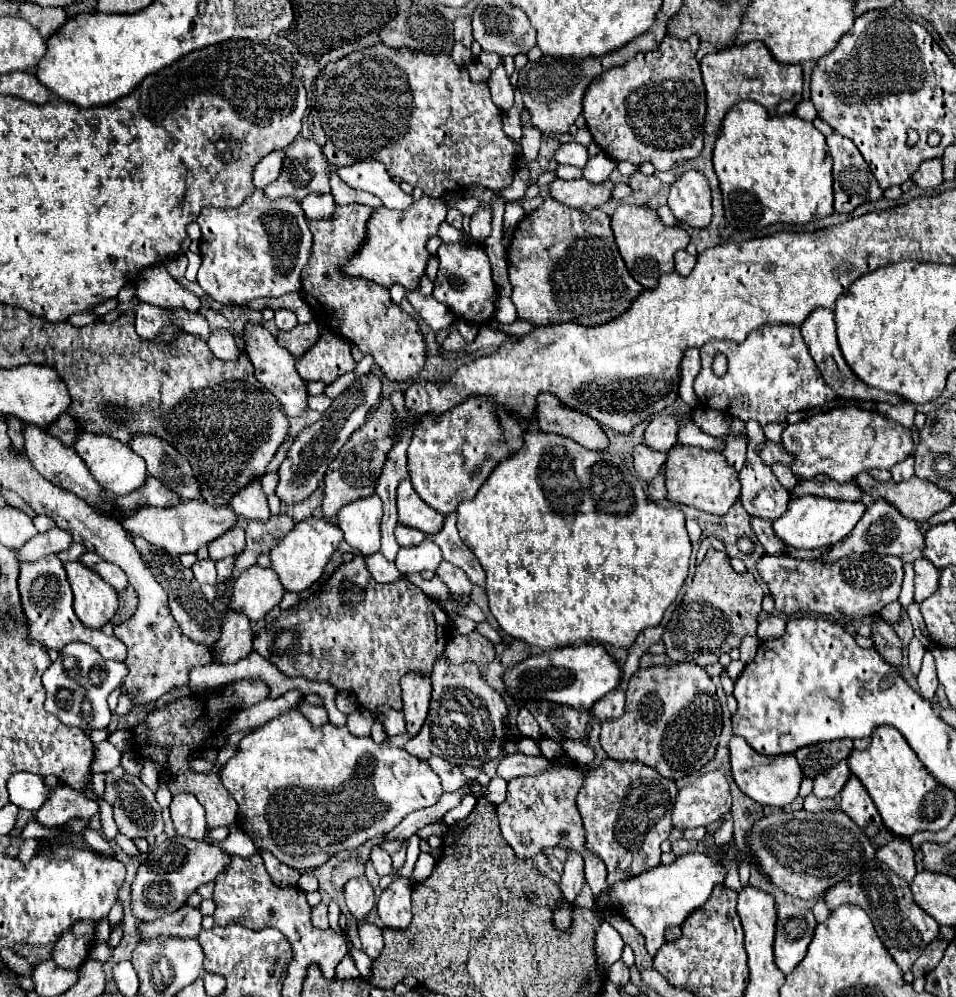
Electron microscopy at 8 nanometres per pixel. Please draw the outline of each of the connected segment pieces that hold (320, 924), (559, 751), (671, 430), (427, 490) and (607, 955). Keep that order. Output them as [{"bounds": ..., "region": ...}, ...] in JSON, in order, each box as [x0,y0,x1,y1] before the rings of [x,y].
[{"bounds":[312,904,328,928],"region":[[[318,904],[312,908],[312,924],[316,924],[316,928],[328,928],[328,906],[326,904]]]},{"bounds":[538,738,564,761],"region":[[[543,738],[538,745],[541,754],[550,761],[558,759],[564,753],[560,743],[549,738]]]},{"bounds":[644,414,680,452],"region":[[[660,414],[646,426],[644,438],[650,448],[658,452],[668,452],[678,444],[678,430],[680,420],[676,420],[674,414]]]},{"bounds":[408,398,522,514],"region":[[[468,398],[454,408],[446,410],[444,414],[424,416],[412,434],[412,442],[408,446],[408,472],[410,482],[416,490],[416,494],[426,500],[436,512],[440,514],[452,514],[456,512],[458,504],[464,500],[474,500],[480,486],[486,482],[490,472],[496,468],[496,464],[502,458],[508,458],[510,454],[518,452],[522,448],[522,428],[514,416],[508,416],[502,408],[496,408],[490,404],[490,400],[480,402],[480,398]]]},{"bounds":[594,922,624,978],"region":[[[602,922],[596,930],[596,942],[594,942],[594,948],[596,948],[596,958],[598,958],[598,964],[600,964],[600,972],[604,978],[608,978],[608,968],[620,960],[622,956],[622,948],[624,948],[624,940],[618,936],[618,932],[608,924],[608,922]]]}]

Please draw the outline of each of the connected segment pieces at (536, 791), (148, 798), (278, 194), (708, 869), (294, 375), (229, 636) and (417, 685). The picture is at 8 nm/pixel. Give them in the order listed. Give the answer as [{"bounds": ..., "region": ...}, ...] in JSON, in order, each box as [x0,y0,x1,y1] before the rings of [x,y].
[{"bounds":[498,762,608,900],"region":[[[550,762],[550,768],[542,774],[534,776],[518,776],[508,782],[508,794],[502,804],[498,804],[498,820],[500,820],[500,832],[502,838],[508,842],[508,846],[516,852],[518,858],[534,858],[538,852],[546,848],[562,848],[562,850],[574,850],[584,858],[584,874],[586,882],[594,892],[594,898],[598,900],[604,892],[608,892],[606,882],[606,866],[600,856],[588,852],[586,848],[586,836],[584,836],[584,824],[576,806],[576,794],[582,788],[584,772],[580,772],[580,766],[576,762],[568,766],[556,766],[556,762]]]},{"bounds":[104,766,164,838],"region":[[[116,766],[114,770],[106,772],[106,794],[104,800],[112,806],[114,810],[114,820],[118,824],[118,830],[126,834],[128,838],[148,838],[148,836],[160,836],[164,832],[164,822],[162,822],[162,808],[154,798],[154,792],[138,778],[128,774],[122,766]]]},{"bounds":[264,138,330,202],"region":[[[298,138],[284,150],[284,154],[286,156],[284,156],[284,162],[282,162],[280,176],[272,184],[268,184],[264,188],[268,198],[276,200],[276,198],[282,198],[282,196],[290,196],[290,198],[300,202],[300,200],[304,200],[304,196],[308,196],[312,192],[330,192],[330,188],[328,188],[328,172],[324,172],[326,158],[320,152],[320,146],[314,144],[314,140]]]},{"bounds":[596,844,730,956],"region":[[[724,844],[724,846],[716,846],[714,854],[688,852],[688,854],[678,856],[668,866],[660,864],[640,876],[622,880],[620,884],[614,884],[610,888],[610,892],[598,900],[596,912],[602,912],[604,906],[618,902],[624,916],[628,916],[628,920],[632,920],[632,924],[646,938],[648,954],[654,956],[658,952],[658,948],[666,942],[664,930],[668,926],[680,926],[696,908],[700,908],[708,900],[712,888],[716,884],[724,882],[724,878],[728,874],[728,870],[724,866],[728,850],[730,850],[730,846]]]},{"bounds":[244,322,308,416],"region":[[[248,322],[244,326],[244,348],[246,348],[246,354],[254,366],[254,376],[258,378],[258,382],[262,382],[276,398],[278,402],[282,404],[284,412],[288,416],[300,416],[308,406],[306,406],[306,382],[300,380],[298,372],[296,372],[296,366],[294,366],[294,358],[290,352],[286,352],[278,342],[276,338],[260,324],[254,324],[254,322]]]},{"bounds":[214,610,252,664],"region":[[[230,610],[222,622],[222,634],[216,644],[214,662],[216,664],[234,664],[252,652],[252,628],[248,616]]]},{"bounds":[400,672,432,736],"region":[[[408,672],[400,680],[400,688],[402,688],[402,700],[404,700],[406,726],[410,736],[416,736],[416,732],[422,728],[428,714],[432,680],[422,672]]]}]

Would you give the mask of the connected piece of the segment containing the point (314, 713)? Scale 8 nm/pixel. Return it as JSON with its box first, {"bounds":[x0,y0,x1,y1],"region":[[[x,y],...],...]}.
{"bounds":[298,702,328,728],"region":[[[302,702],[302,704],[298,706],[298,710],[310,720],[310,724],[312,724],[314,728],[318,728],[320,724],[326,724],[326,722],[328,722],[328,712],[326,712],[324,706],[312,706],[312,704],[308,704],[308,702]]]}

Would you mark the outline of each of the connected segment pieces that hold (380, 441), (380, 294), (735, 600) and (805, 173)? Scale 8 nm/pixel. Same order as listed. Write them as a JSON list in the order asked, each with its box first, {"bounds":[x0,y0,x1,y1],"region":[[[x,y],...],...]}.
[{"bounds":[322,400,398,520],"region":[[[382,400],[378,404],[378,408],[372,412],[372,416],[366,420],[366,424],[360,426],[350,436],[350,440],[340,448],[338,456],[334,458],[334,462],[330,464],[330,468],[324,476],[326,496],[324,496],[324,502],[322,502],[322,514],[328,516],[328,520],[336,520],[340,506],[344,506],[344,504],[348,504],[356,498],[366,498],[366,496],[374,494],[382,466],[384,466],[384,460],[386,460],[386,454],[392,446],[390,434],[392,434],[392,428],[394,428],[392,422],[396,418],[398,416],[392,412],[392,404],[388,400]]]},{"bounds":[302,204,426,380],"region":[[[348,204],[336,206],[332,218],[310,222],[312,254],[302,272],[302,298],[312,306],[320,324],[356,344],[364,354],[372,354],[386,378],[406,380],[414,378],[426,360],[424,340],[416,320],[390,300],[388,288],[342,274],[346,260],[350,260],[364,242],[370,214],[372,208],[364,204]]]},{"bounds":[662,548,764,666],"region":[[[710,548],[702,560],[702,564],[696,566],[694,572],[694,580],[690,584],[690,588],[686,590],[682,602],[676,606],[670,622],[664,628],[662,634],[662,642],[666,648],[668,658],[672,658],[674,662],[690,662],[690,664],[698,664],[698,666],[708,666],[718,662],[720,654],[730,652],[732,648],[738,648],[744,636],[756,636],[756,626],[758,626],[758,614],[762,612],[762,598],[764,598],[764,590],[760,588],[760,584],[756,582],[756,578],[750,572],[742,572],[738,574],[732,566],[730,566],[730,558],[726,550],[714,550]]]},{"bounds":[712,100,834,228],"region":[[[740,100],[730,108],[720,126],[720,136],[716,138],[712,162],[716,176],[720,180],[724,214],[734,228],[764,228],[774,222],[786,224],[808,224],[814,216],[826,218],[834,212],[834,192],[832,192],[832,160],[826,154],[826,140],[812,122],[800,120],[794,114],[788,116],[768,116],[768,112],[750,100]]]}]

